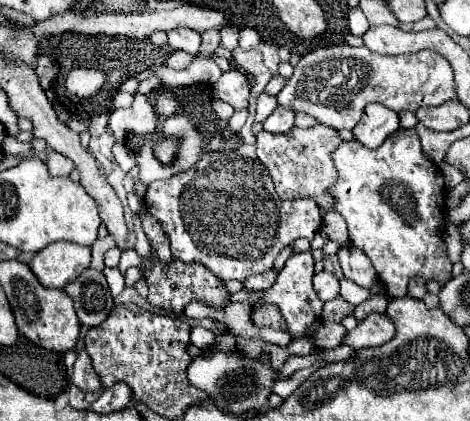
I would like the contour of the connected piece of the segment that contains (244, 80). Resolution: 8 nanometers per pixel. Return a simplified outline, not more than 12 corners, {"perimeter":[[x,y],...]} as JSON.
{"perimeter":[[238,69],[214,83],[216,97],[234,109],[248,107],[250,81]]}

